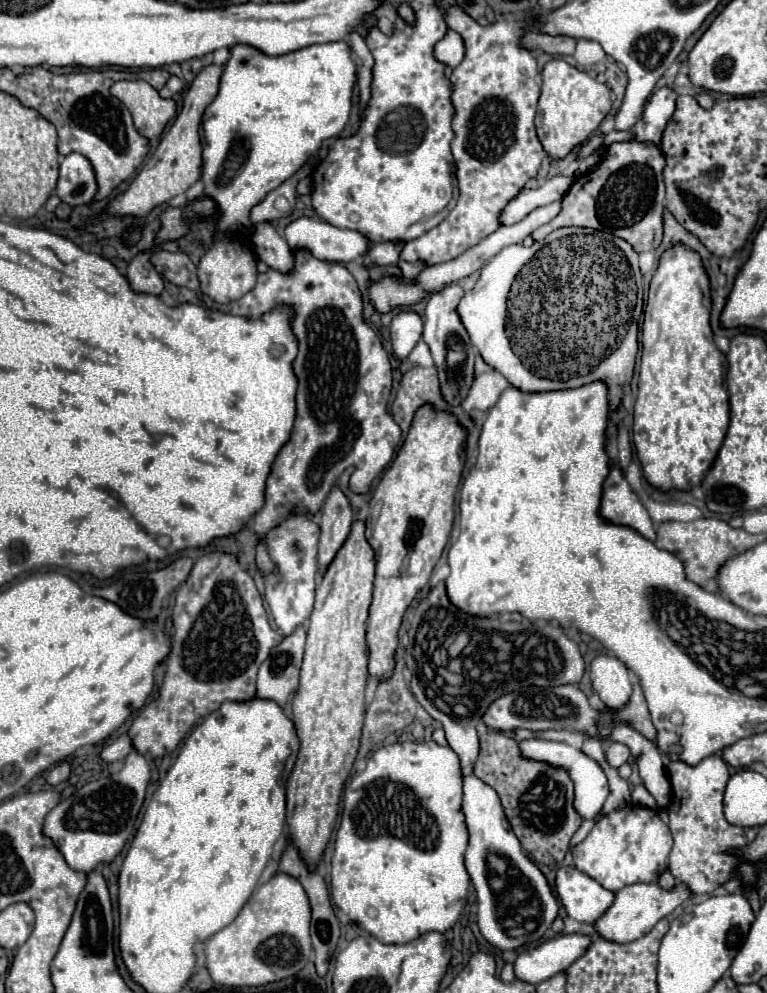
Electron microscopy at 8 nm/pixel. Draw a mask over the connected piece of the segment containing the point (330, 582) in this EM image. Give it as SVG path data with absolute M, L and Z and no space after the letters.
M354 520L348 540L336 552L332 564L326 568L326 574L322 576L322 582L316 588L316 604L314 604L308 630L306 630L308 638L306 638L304 662L300 668L300 686L292 698L292 722L296 726L296 734L300 740L300 752L298 752L294 770L288 778L286 820L290 826L292 844L300 848L300 856L312 870L320 862L322 852L330 840L330 834L338 816L340 794L352 770L352 764L356 760L360 734L364 726L364 706L366 706L364 692L366 692L366 680L368 680L366 620L368 620L368 610L372 604L374 574L376 574L374 548L368 544L364 530L366 530L366 522Z

